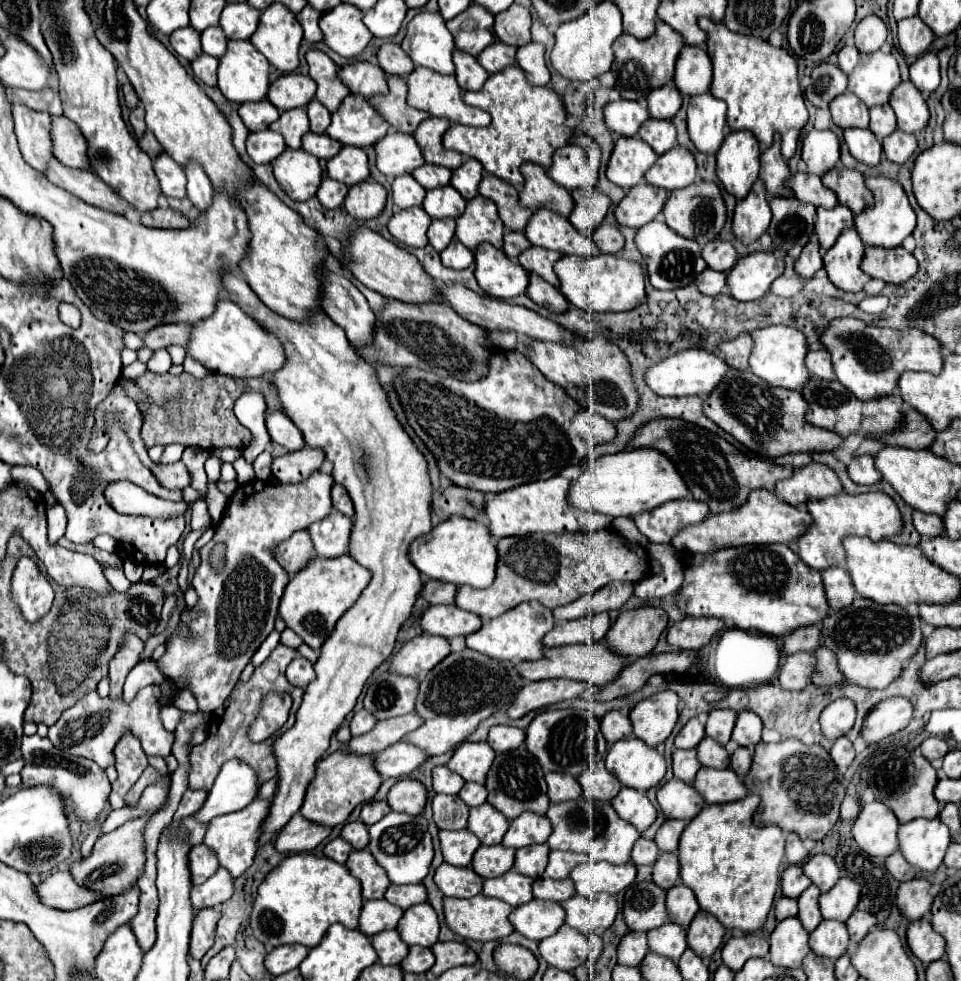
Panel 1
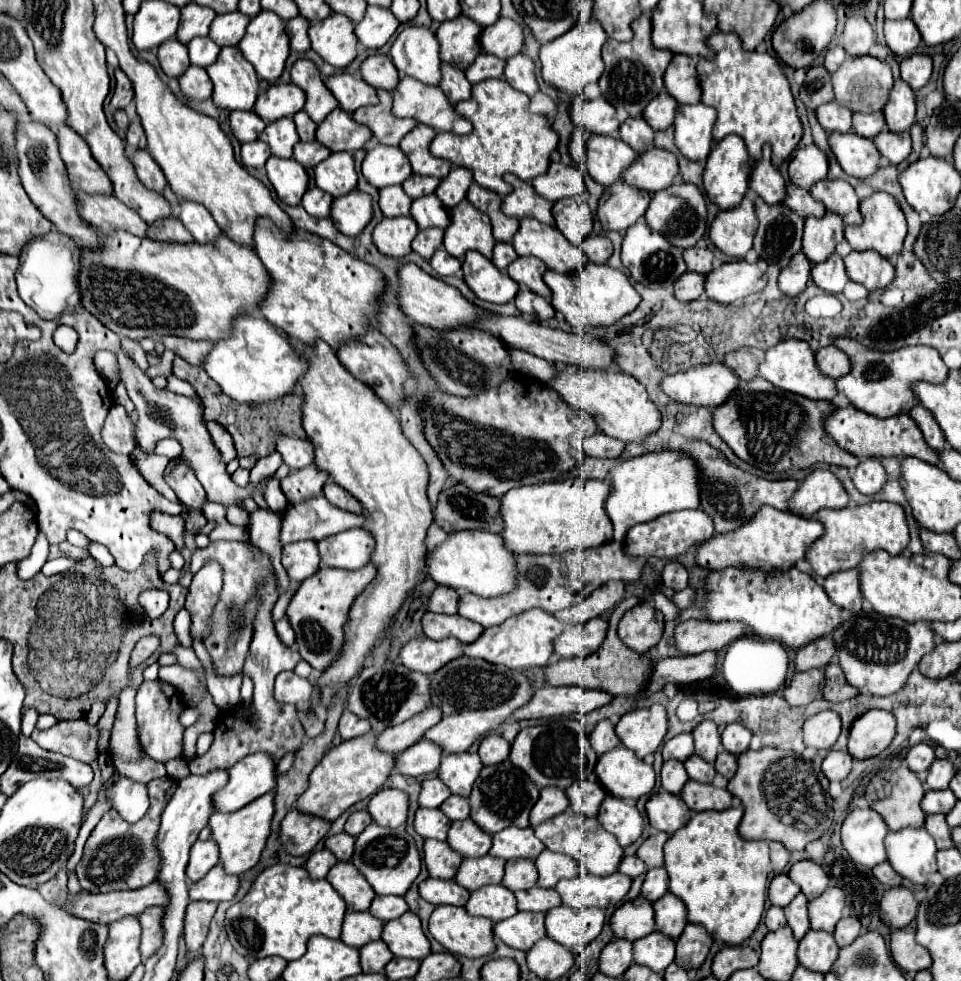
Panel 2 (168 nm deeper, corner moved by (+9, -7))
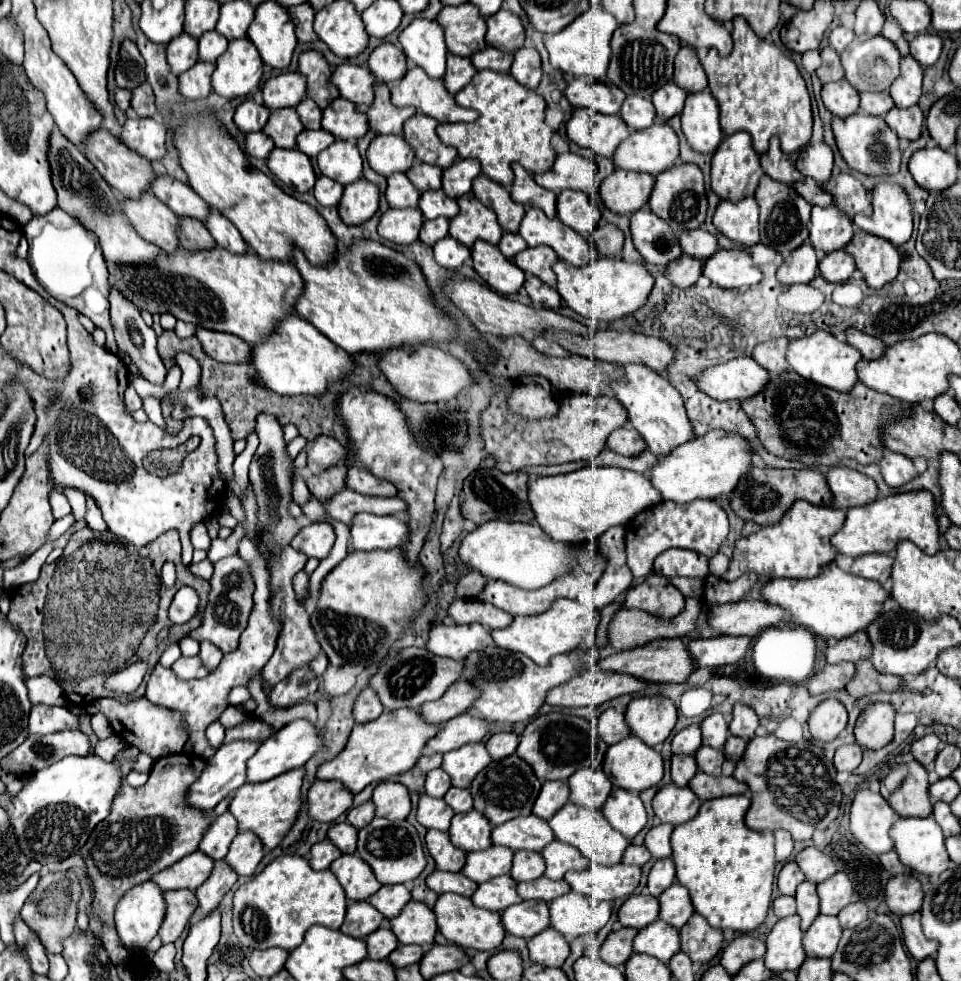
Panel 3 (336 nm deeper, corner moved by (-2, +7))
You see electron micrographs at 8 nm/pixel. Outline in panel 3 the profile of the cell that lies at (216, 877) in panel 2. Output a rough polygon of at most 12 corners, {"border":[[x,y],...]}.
{"border":[[239,832],[225,862],[253,876],[265,848],[253,832]]}

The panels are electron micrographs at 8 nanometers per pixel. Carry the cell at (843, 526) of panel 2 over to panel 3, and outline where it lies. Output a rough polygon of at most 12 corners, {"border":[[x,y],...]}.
{"border":[[927,490],[877,498],[847,512],[833,536],[841,554],[941,544]]}

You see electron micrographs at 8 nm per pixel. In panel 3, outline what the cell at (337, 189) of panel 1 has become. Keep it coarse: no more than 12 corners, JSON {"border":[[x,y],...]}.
{"border":[[319,176],[313,194],[321,206],[337,206],[343,186]]}

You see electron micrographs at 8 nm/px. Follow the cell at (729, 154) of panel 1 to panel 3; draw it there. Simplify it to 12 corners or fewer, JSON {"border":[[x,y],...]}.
{"border":[[747,132],[725,136],[711,160],[711,190],[739,202],[763,170]]}

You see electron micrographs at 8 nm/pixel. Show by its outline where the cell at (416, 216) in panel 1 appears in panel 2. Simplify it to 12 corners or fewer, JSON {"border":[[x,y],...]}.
{"border":[[410,216],[384,218],[374,244],[392,258],[412,252],[418,224]]}

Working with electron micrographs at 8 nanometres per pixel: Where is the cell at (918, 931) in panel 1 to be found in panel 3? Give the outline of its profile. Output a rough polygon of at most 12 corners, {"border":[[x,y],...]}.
{"border":[[921,912],[901,918],[903,942],[915,960],[935,956],[939,944],[925,938]]}

